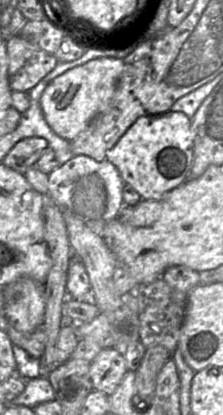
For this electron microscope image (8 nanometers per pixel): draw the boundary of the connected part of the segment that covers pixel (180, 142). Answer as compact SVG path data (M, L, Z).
M172 111L141 116L127 129L117 143L106 152L105 158L117 168L123 181L131 185L143 200L158 199L189 178L193 163L191 120L183 112Z

